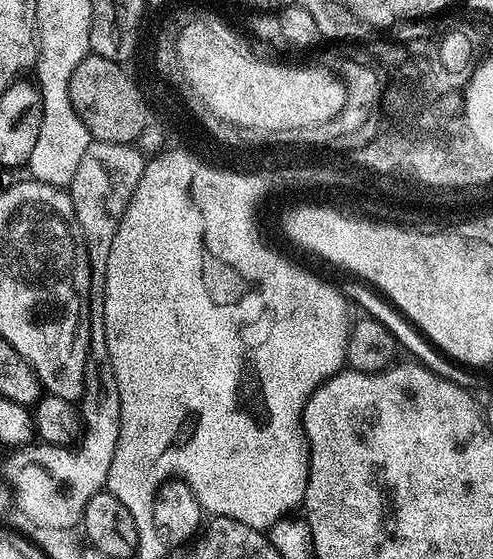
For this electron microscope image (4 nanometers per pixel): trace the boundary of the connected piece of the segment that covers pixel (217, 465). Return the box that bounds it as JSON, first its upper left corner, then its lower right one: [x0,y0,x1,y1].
[104,155,351,530]

